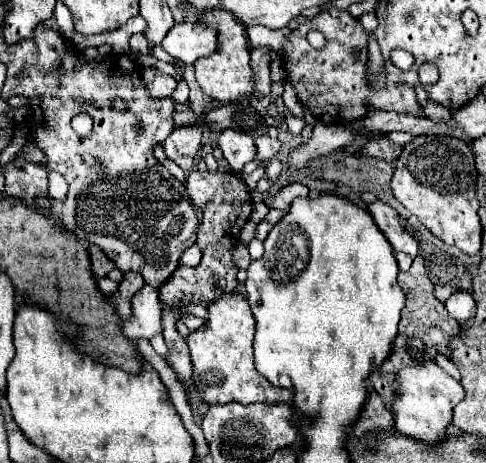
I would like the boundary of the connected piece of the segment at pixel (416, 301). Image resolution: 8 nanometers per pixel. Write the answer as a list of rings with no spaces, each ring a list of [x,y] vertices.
[[[419,255],[413,259],[413,265],[407,273],[399,273],[399,285],[407,295],[407,301],[399,323],[399,335],[393,341],[395,353],[391,355],[391,359],[387,359],[387,363],[381,365],[379,371],[371,375],[373,389],[381,395],[385,405],[389,405],[389,399],[393,399],[393,379],[397,379],[397,371],[401,371],[401,367],[435,361],[435,355],[439,353],[449,357],[451,355],[449,343],[459,333],[459,323],[451,319],[449,313],[445,311],[445,305],[433,297],[433,283],[425,273],[425,261]]]

